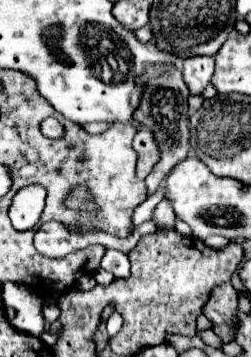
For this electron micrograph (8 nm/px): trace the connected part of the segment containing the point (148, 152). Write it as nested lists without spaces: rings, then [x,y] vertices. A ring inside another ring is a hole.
[[[146,127],[138,129],[136,139],[134,139],[134,147],[136,147],[138,155],[140,155],[140,159],[136,163],[136,175],[138,175],[138,179],[146,179],[148,173],[152,171],[152,167],[160,159],[160,147],[158,147],[152,131],[146,129]]]

